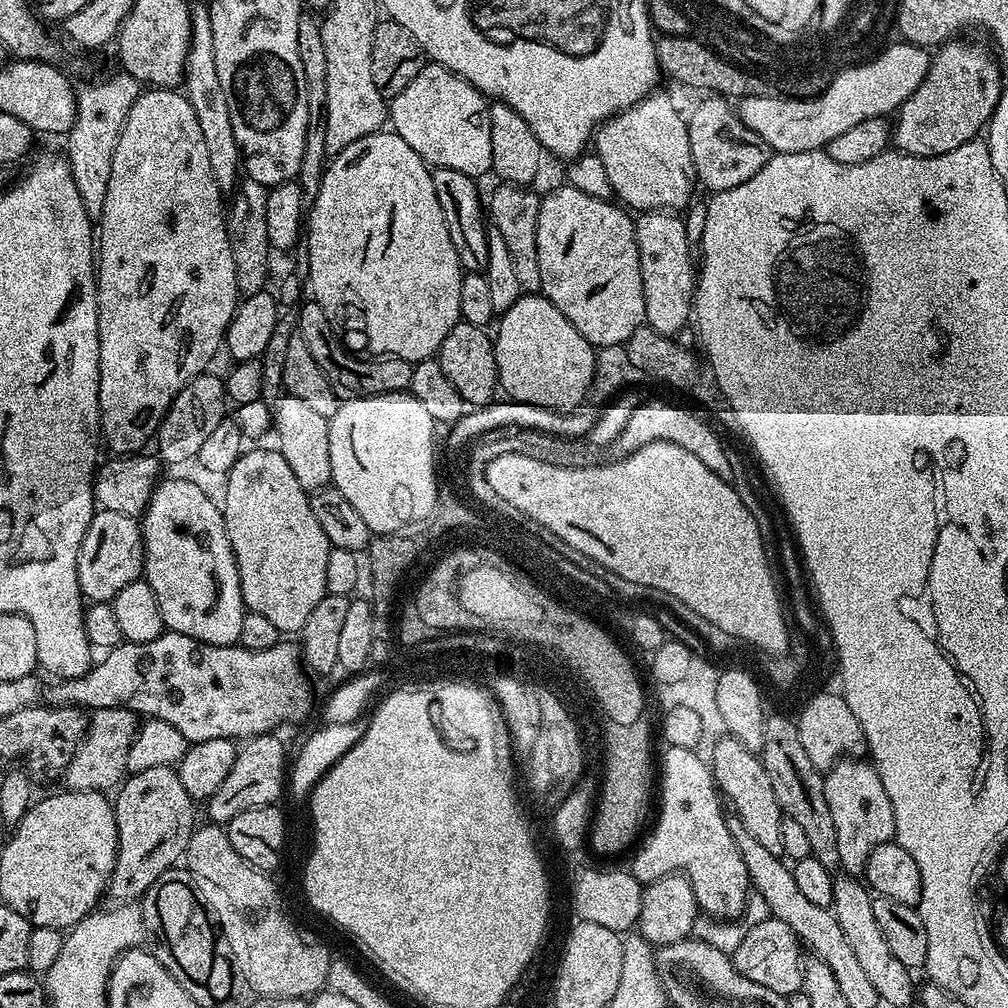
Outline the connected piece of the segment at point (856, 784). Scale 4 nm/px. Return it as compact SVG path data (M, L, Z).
M841 758L823 773L823 778L826 806L830 806L838 837L840 868L849 876L859 877L870 854L874 854L878 846L893 843L896 836L892 796L886 794L875 763L864 758Z

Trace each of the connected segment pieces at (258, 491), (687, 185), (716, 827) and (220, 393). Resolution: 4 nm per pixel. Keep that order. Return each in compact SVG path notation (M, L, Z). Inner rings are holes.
M264 446L241 451L238 462L234 462L223 481L226 534L236 555L245 609L265 616L282 634L299 633L306 618L310 618L310 610L314 610L326 594L326 558L330 545L326 534L322 534L322 526L318 526L318 518L314 518L309 493L298 486L298 478L294 478L286 458L282 458L275 447L260 447Z
M653 91L625 112L604 121L594 133L594 152L606 166L615 199L629 209L636 208L637 213L684 210L694 195L688 122L685 113L680 113L675 102L660 91Z
M665 747L664 765L659 765L660 817L648 841L636 852L630 871L635 880L646 885L671 872L687 876L694 886L696 907L720 922L743 913L750 895L748 871L738 854L738 846L728 829L726 812L720 809L722 797L712 777L709 761L691 748Z
M201 374L193 378L188 385L172 399L172 405L166 410L160 428L154 437L155 451L165 465L184 464L195 461L198 450L206 443L206 438L226 418L224 407L229 407L228 393L224 391L221 377Z

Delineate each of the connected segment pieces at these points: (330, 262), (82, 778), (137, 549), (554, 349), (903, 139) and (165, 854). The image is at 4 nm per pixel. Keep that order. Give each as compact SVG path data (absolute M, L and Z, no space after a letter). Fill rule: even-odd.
M381 130L359 138L327 161L324 176L321 178L321 188L316 199L311 201L310 211L306 216L306 243L309 248L309 274L306 284L309 289L312 287L311 299L318 306L322 306L329 328L345 328L346 331L352 332L357 324L364 331L364 336L368 339L368 348L372 351L369 353L372 354L387 354L419 362L433 359L439 353L446 334L450 334L450 330L460 320L458 294L462 290L462 278L465 273L458 262L458 250L454 250L454 242L450 242L450 230L446 230L446 218L442 218L442 206L438 206L438 194L434 194L429 165L424 163L424 159L417 152L410 150L406 142L402 142L398 133Z
M97 708L91 713L88 731L78 746L74 758L68 764L62 780L74 792L103 792L115 789L125 779L127 755L138 729L137 713L129 708Z
M100 510L93 515L82 538L78 554L78 582L80 593L88 602L110 602L130 582L141 579L144 571L144 530L134 516L114 514L114 510Z
M524 294L510 310L506 310L495 325L494 343L496 346L496 367L498 384L505 397L519 404L533 404L539 408L557 410L576 410L580 403L585 403L588 388L592 384L595 372L597 349L562 315L543 294Z
M953 38L947 44L939 45L931 53L928 61L928 73L923 82L900 103L890 128L890 140L895 151L906 156L948 156L950 150L963 148L966 142L977 139L987 129L998 106L1002 81L1002 69L997 57L987 52L980 44L971 44L968 38Z
M160 765L130 774L114 798L119 850L109 880L108 892L120 902L140 897L158 875L173 867L185 855L189 839L194 835L195 801L183 789L179 771L173 765Z

